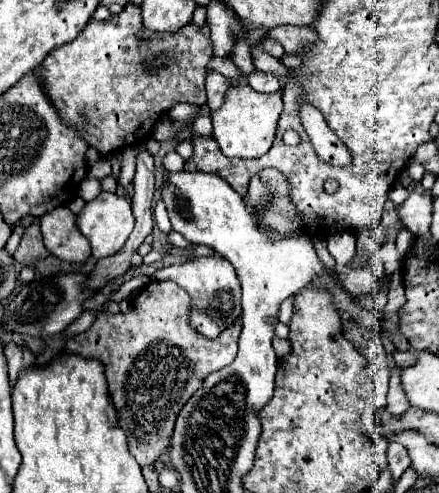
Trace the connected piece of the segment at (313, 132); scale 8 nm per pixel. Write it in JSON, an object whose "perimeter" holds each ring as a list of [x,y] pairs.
{"perimeter":[[[301,100],[299,118],[313,150],[319,154],[319,158],[323,158],[323,162],[333,166],[351,166],[351,152],[347,150],[347,146],[343,146],[343,142],[339,142],[339,136],[327,126],[323,114],[319,114],[315,106]]]}

